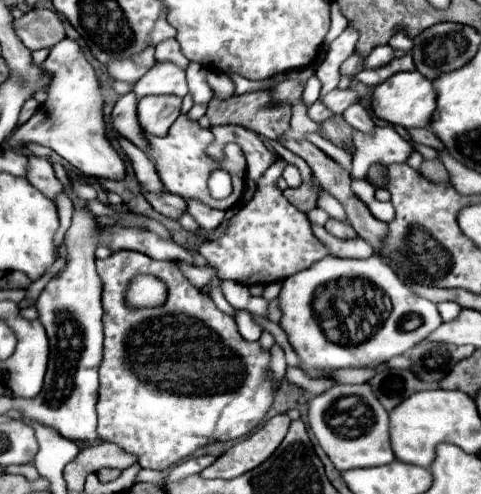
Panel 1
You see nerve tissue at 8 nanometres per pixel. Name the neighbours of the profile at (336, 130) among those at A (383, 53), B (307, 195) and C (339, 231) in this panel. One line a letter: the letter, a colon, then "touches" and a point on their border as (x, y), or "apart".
A: apart
B: apart
C: apart

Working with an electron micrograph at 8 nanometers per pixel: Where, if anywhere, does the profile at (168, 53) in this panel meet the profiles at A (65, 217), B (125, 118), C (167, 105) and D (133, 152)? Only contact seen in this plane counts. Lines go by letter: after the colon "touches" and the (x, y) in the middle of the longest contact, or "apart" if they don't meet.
A: apart
B: apart
C: apart
D: apart

